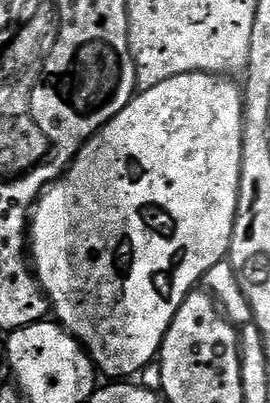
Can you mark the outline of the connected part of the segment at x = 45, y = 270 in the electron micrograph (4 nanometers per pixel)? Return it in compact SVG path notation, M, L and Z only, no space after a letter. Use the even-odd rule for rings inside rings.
M191 72L188 75L175 76L153 88L143 89L139 94L133 96L132 101L129 102L105 128L101 128L95 136L90 137L88 141L81 146L80 153L72 159L72 163L68 165L67 172L65 172L59 180L49 184L34 205L34 211L30 216L30 263L36 273L36 280L40 284L40 288L43 290L45 296L48 297L48 302L54 316L56 312L57 317L55 316L55 319L58 321L60 327L65 328L65 330L84 347L92 363L96 365L97 369L99 369L103 375L105 372L108 378L132 378L135 372L142 371L151 360L153 363L153 361L157 359L166 330L170 330L170 322L174 322L174 314L178 314L178 306L182 306L182 302L185 298L203 281L206 270L210 270L210 266L218 266L218 262L225 260L228 255L228 247L232 241L232 231L234 230L234 218L238 210L240 163L242 162L242 134L244 133L244 98L241 89L237 87L237 85L235 88L228 80L231 79L221 78L216 74Z

